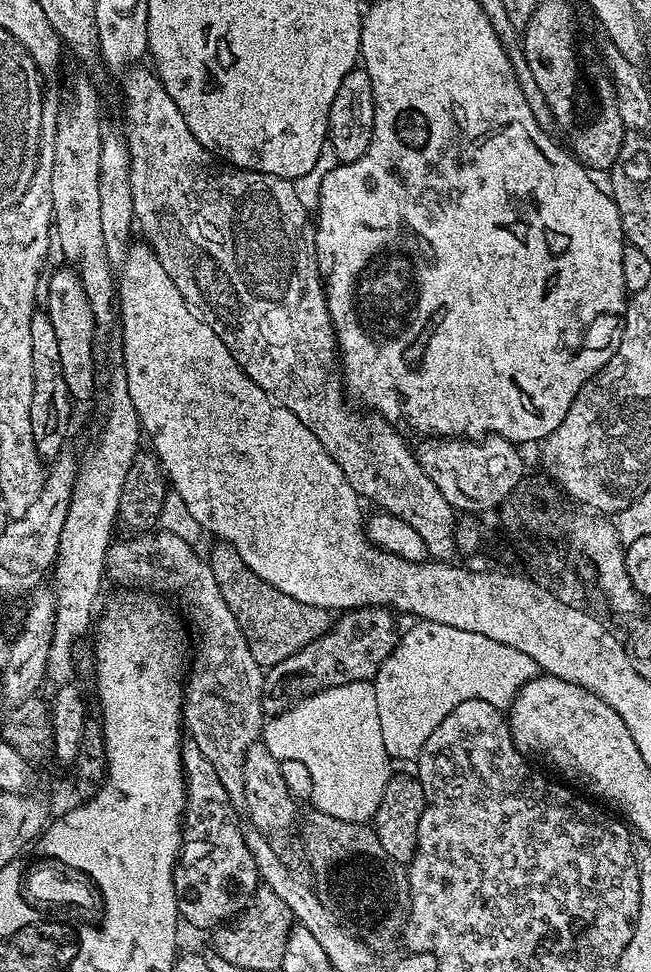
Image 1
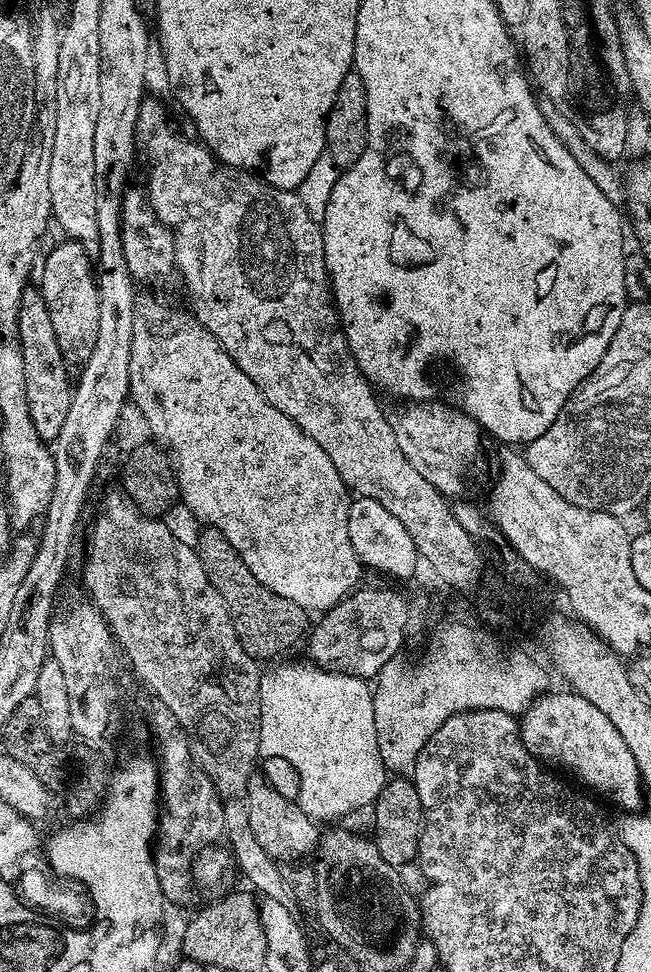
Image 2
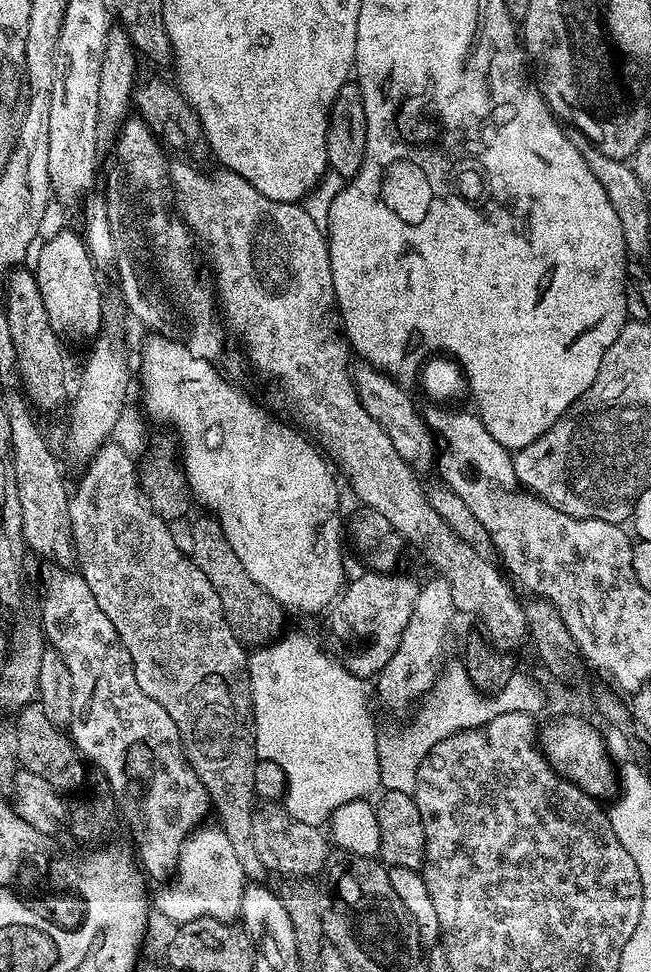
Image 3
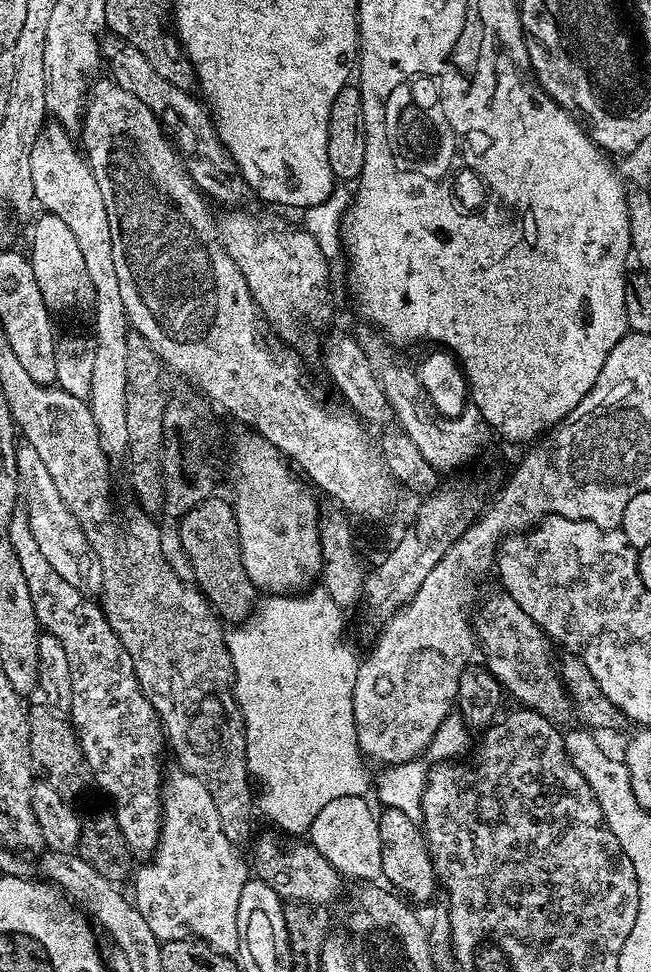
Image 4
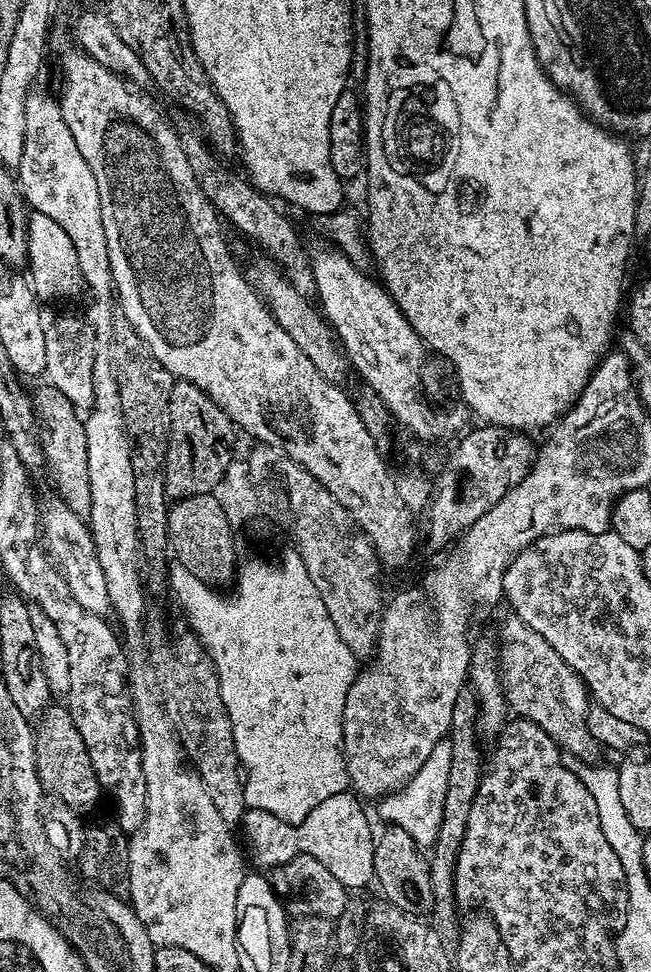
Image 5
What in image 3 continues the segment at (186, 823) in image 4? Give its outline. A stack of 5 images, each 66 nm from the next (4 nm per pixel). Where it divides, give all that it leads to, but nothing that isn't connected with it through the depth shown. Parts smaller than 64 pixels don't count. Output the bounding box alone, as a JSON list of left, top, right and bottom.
[154,826,246,925]

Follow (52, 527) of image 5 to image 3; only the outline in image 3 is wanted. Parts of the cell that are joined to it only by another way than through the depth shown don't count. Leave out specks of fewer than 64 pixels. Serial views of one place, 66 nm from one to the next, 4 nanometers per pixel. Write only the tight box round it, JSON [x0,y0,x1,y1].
[8,408,74,566]

